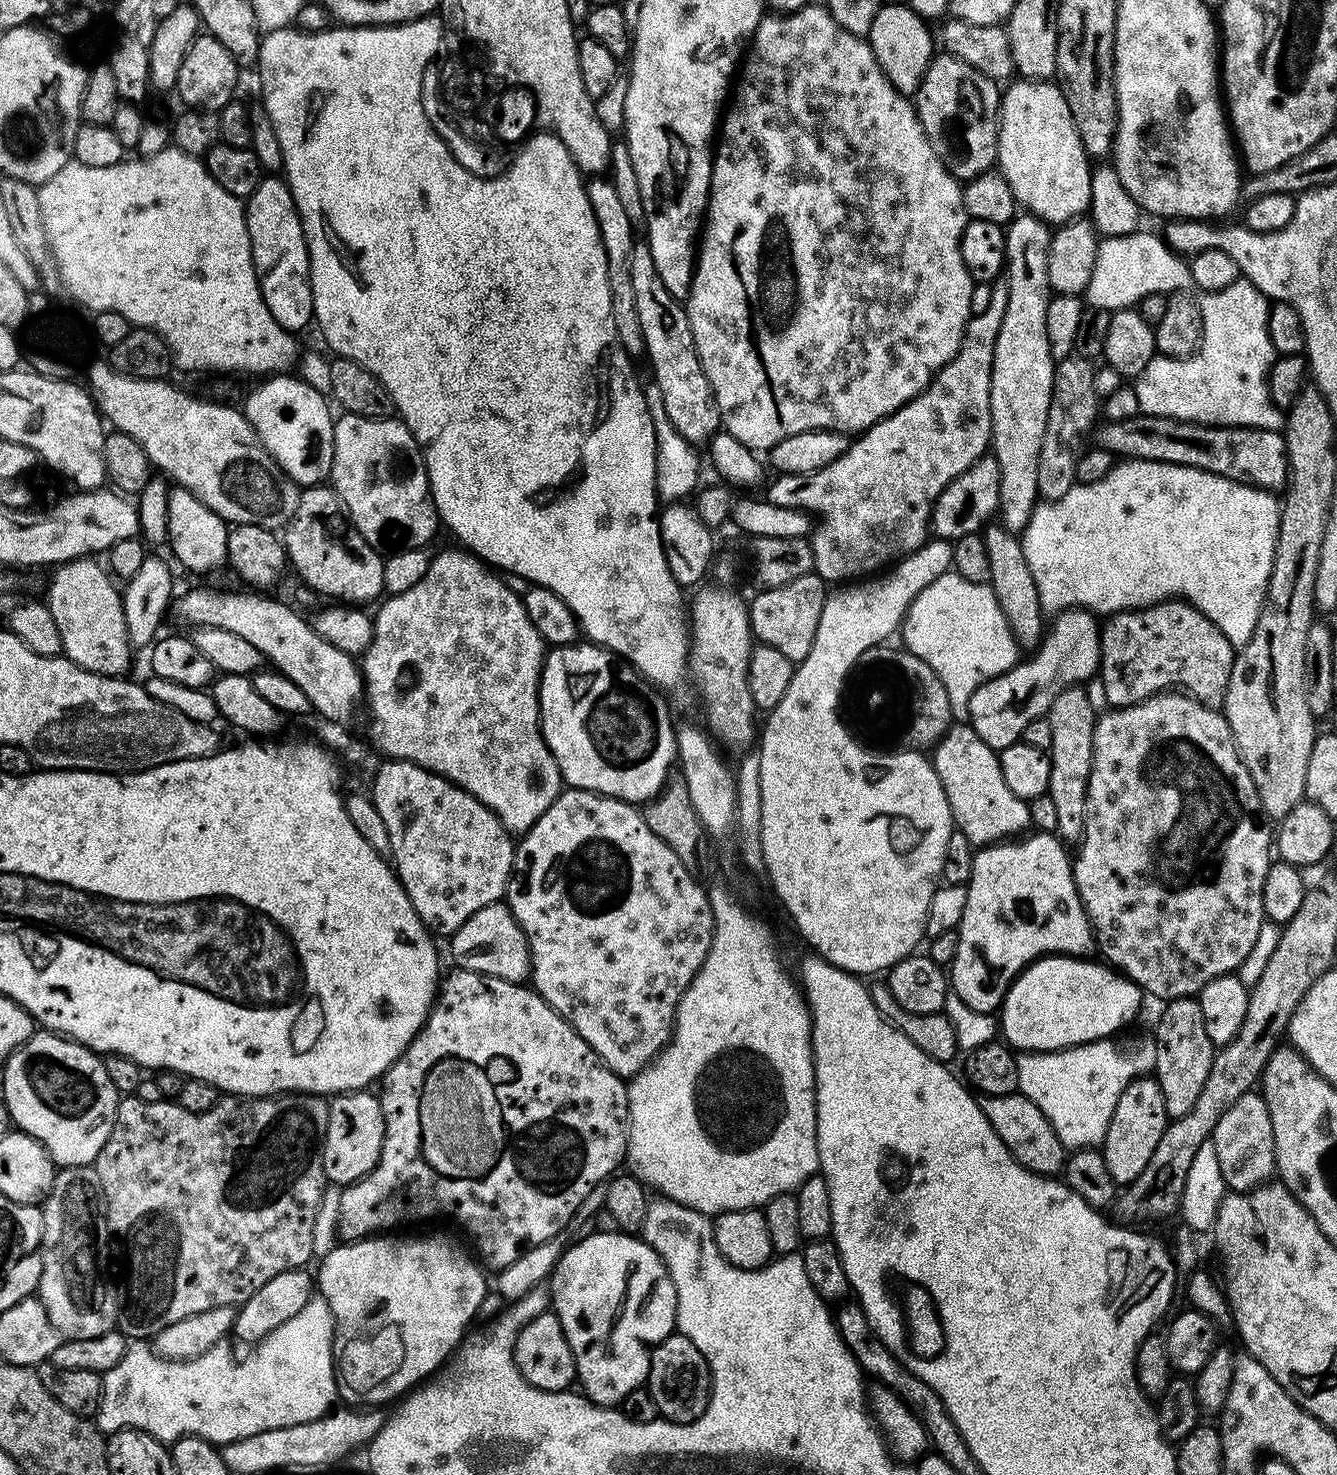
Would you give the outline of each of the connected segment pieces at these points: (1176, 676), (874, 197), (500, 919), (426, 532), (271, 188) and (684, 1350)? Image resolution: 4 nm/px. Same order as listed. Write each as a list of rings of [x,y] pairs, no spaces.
[[[1179,598],[1153,604],[1151,608],[1117,612],[1100,634],[1100,666],[1098,681],[1104,687],[1104,696],[1109,705],[1125,708],[1127,704],[1137,704],[1157,692],[1180,689],[1187,690],[1201,704],[1220,706],[1224,702],[1224,692],[1230,678],[1231,666],[1236,652],[1225,636],[1195,606]]]
[[[815,2],[807,7],[788,15],[768,14],[760,21],[756,32],[746,48],[746,55],[738,68],[738,79],[734,84],[734,95],[727,105],[722,116],[722,123],[718,128],[718,143],[712,157],[712,185],[708,191],[708,210],[702,221],[702,235],[698,240],[698,255],[692,274],[692,289],[686,301],[690,330],[694,334],[694,346],[702,364],[702,370],[712,387],[716,405],[720,411],[720,423],[723,431],[729,432],[738,442],[753,450],[771,450],[782,438],[790,438],[794,434],[802,434],[806,430],[830,430],[845,434],[859,434],[874,426],[882,418],[891,416],[903,404],[910,402],[918,393],[927,388],[937,372],[958,354],[958,346],[962,342],[962,334],[968,320],[972,317],[971,292],[974,285],[972,276],[966,270],[966,262],[962,262],[962,234],[964,226],[970,217],[964,210],[964,190],[961,181],[957,180],[948,167],[940,161],[932,143],[926,138],[920,116],[916,113],[915,103],[909,97],[901,94],[886,78],[886,74],[876,61],[876,55],[871,44],[863,36],[855,36],[844,30],[832,17],[829,9],[819,8]]]
[[[503,903],[488,904],[482,910],[478,910],[470,919],[462,922],[447,943],[449,950],[452,951],[452,960],[456,963],[453,965],[457,969],[481,972],[487,976],[517,982],[523,981],[529,975],[528,940]]]
[[[344,414],[333,423],[334,462],[330,477],[331,487],[340,498],[347,519],[352,520],[355,535],[377,550],[401,550],[428,546],[438,529],[436,507],[428,480],[424,453],[414,434],[400,418],[377,418]]]
[[[276,174],[265,175],[254,194],[247,196],[244,217],[262,298],[276,321],[291,329],[295,316],[312,316],[312,283],[308,243],[287,179]]]
[[[679,1334],[667,1336],[651,1349],[652,1361],[648,1367],[646,1387],[654,1398],[661,1417],[674,1424],[689,1424],[708,1409],[708,1395],[712,1392],[712,1373],[708,1371],[708,1359]]]

